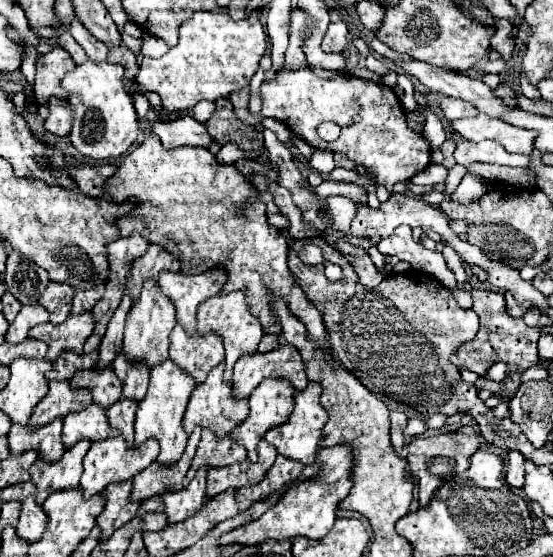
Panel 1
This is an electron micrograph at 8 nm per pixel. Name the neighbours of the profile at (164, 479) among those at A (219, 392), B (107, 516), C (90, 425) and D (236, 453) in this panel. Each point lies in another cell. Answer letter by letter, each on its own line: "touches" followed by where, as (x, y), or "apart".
A: touches (195, 427)
B: touches (131, 492)
C: apart
D: touches (192, 458)

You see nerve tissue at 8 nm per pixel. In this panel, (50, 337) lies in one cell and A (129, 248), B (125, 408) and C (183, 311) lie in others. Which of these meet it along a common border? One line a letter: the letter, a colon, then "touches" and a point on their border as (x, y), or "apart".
A: touches (92, 330)
B: apart
C: apart

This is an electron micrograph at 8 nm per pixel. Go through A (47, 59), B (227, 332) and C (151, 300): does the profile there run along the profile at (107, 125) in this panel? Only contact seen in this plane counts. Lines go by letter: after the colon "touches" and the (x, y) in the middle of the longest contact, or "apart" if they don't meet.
A: touches (61, 81)
B: apart
C: apart

